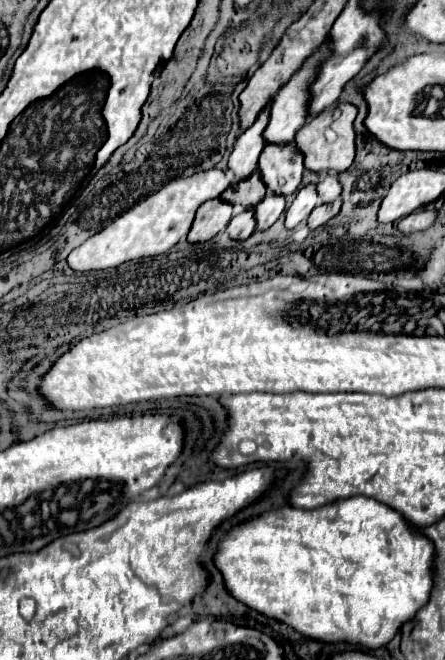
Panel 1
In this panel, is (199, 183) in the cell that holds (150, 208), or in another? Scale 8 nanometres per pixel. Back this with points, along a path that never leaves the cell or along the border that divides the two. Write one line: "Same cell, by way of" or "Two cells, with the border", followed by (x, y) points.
Same cell, by way of (159, 199)

